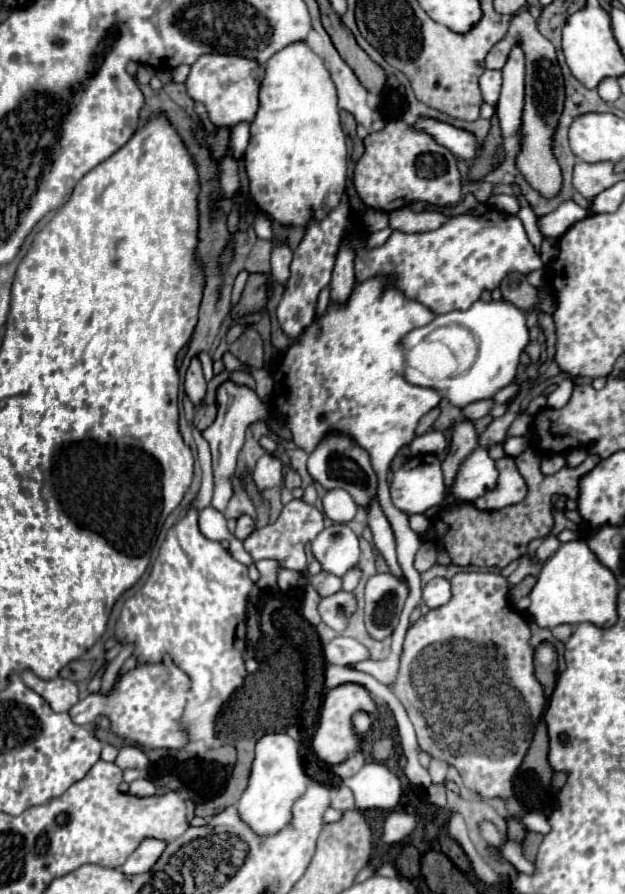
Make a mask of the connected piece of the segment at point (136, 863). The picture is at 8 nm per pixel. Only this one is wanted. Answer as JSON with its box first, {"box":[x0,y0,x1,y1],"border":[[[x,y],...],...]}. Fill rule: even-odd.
{"box":[121,839,165,875],"border":[[[145,839],[137,851],[133,851],[133,855],[129,855],[129,859],[123,863],[121,871],[127,875],[139,875],[139,873],[147,873],[153,863],[157,863],[157,859],[161,857],[165,849],[165,843],[159,839]]]}

